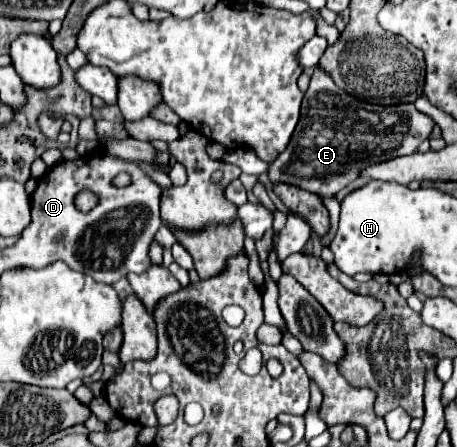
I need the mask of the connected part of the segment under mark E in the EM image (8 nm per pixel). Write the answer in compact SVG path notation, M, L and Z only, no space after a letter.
M316 68L302 100L298 126L286 150L270 164L268 176L274 184L292 184L322 198L336 196L350 182L358 180L368 166L416 152L418 144L430 136L434 124L412 102L380 106L358 100L340 90L328 74Z

